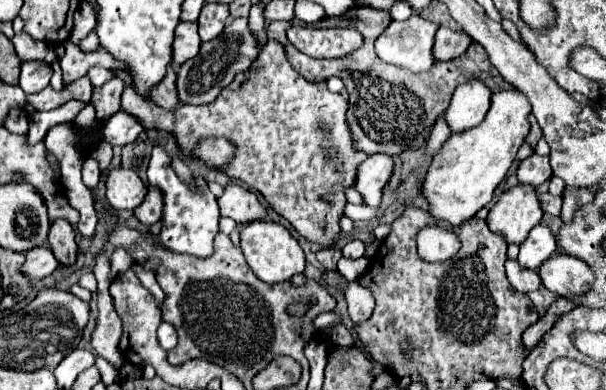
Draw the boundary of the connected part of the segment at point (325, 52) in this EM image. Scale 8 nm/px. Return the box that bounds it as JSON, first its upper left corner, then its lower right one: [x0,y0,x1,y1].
[286,26,362,58]

